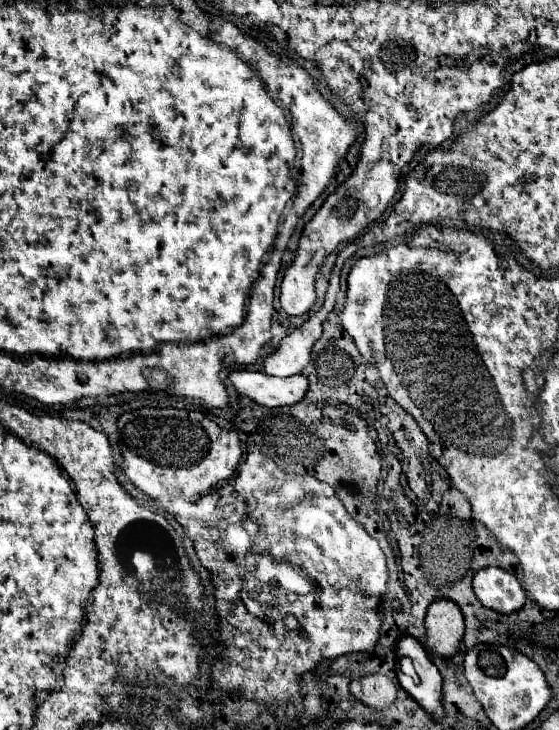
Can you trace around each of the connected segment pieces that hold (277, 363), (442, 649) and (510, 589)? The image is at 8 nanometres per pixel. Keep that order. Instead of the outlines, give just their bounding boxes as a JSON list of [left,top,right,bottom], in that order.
[[264,251,348,377],[426,599,464,657],[472,567,526,613]]

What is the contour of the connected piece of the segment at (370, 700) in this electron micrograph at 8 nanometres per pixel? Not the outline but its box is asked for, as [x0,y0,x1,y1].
[350,673,396,709]

